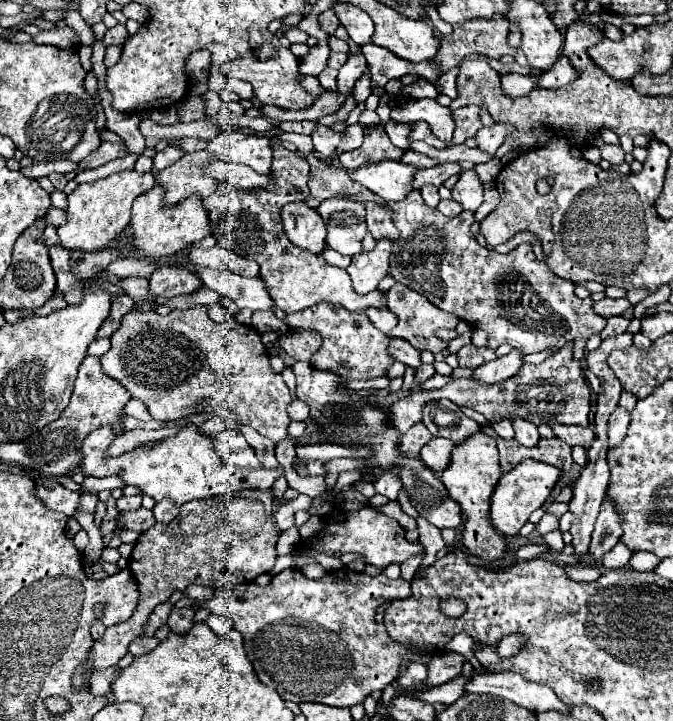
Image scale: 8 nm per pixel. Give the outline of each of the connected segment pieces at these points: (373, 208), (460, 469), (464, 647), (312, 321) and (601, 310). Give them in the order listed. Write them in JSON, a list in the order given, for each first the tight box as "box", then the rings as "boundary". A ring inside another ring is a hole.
[{"box":[365,203,399,241],"boundary":[[[367,203],[365,209],[367,209],[367,229],[371,231],[373,239],[375,241],[379,241],[379,239],[397,241],[399,231],[391,221],[389,209],[385,209],[383,205],[375,205],[375,203]]]},{"box":[441,433,507,561],"boundary":[[[475,433],[471,439],[467,439],[461,445],[455,445],[451,465],[441,473],[441,481],[447,487],[447,493],[453,501],[461,505],[461,513],[465,517],[463,525],[463,539],[461,543],[467,547],[469,555],[477,555],[485,561],[499,561],[503,559],[507,551],[507,541],[491,523],[489,517],[489,505],[493,489],[497,487],[497,481],[501,479],[503,471],[499,467],[499,453],[495,439],[485,433]]]},{"box":[445,632,483,671],"boundary":[[[461,632],[453,637],[453,639],[447,644],[445,650],[447,649],[463,655],[468,659],[467,661],[477,669],[477,671],[481,671],[481,667],[483,666],[477,661],[474,652],[471,651],[473,642],[472,637],[468,633]]]},{"box":[285,303,393,381],"boundary":[[[321,303],[321,305],[305,309],[305,313],[287,315],[285,321],[291,327],[303,327],[303,329],[313,329],[321,333],[323,345],[311,357],[311,365],[315,369],[333,371],[343,379],[367,381],[367,379],[383,377],[387,367],[393,363],[393,357],[387,353],[389,337],[383,335],[377,327],[373,327],[373,323],[367,319],[365,313],[349,313],[345,307]]]},{"box":[593,299,633,317],"boundary":[[[603,299],[599,303],[595,303],[593,311],[597,311],[597,315],[601,317],[613,317],[613,315],[621,315],[625,309],[633,309],[633,305],[629,305],[627,299]]]}]

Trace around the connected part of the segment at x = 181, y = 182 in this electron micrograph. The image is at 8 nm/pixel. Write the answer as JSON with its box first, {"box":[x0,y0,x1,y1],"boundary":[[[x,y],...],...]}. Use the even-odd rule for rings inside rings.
{"box":[155,149,219,205],"boundary":[[[203,149],[203,151],[187,153],[171,167],[157,171],[155,179],[165,191],[163,205],[177,205],[191,195],[197,195],[203,199],[203,197],[215,193],[219,181],[203,175],[203,167],[211,161],[215,161],[215,159],[209,157],[209,153],[205,153],[205,149]]]}

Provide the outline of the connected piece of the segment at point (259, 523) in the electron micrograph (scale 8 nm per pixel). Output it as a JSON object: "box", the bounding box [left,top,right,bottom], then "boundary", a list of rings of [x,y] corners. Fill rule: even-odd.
{"box":[87,491,279,673],"boundary":[[[241,491],[235,495],[223,495],[223,497],[211,497],[211,499],[201,499],[201,501],[191,501],[185,503],[179,511],[179,515],[167,523],[155,523],[151,529],[139,535],[133,547],[133,555],[129,559],[129,569],[133,571],[133,577],[139,585],[139,603],[133,613],[133,617],[121,625],[109,627],[103,635],[103,639],[95,641],[91,649],[91,659],[87,673],[93,673],[97,669],[113,667],[121,657],[127,655],[127,647],[135,637],[141,637],[147,625],[149,615],[153,613],[155,605],[163,603],[171,593],[183,591],[189,585],[203,585],[211,589],[221,589],[221,587],[231,587],[231,585],[243,585],[243,583],[253,583],[261,573],[269,573],[275,565],[277,559],[277,539],[279,533],[273,525],[273,499],[269,491]]]}

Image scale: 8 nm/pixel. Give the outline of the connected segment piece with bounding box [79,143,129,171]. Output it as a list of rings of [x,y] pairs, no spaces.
[[[101,143],[101,147],[97,151],[93,151],[89,157],[85,157],[85,161],[79,163],[79,171],[87,171],[87,169],[95,169],[101,167],[117,157],[125,157],[129,151],[123,149],[121,143]]]

